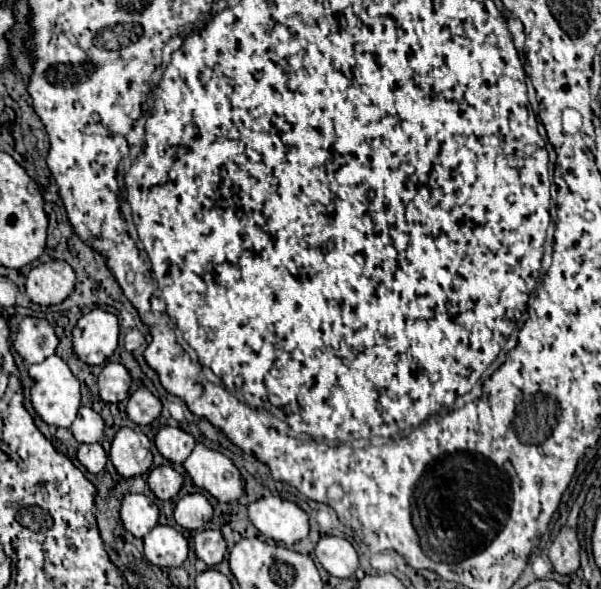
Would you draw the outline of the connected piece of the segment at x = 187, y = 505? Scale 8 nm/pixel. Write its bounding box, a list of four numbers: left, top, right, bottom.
[174,493,212,531]

